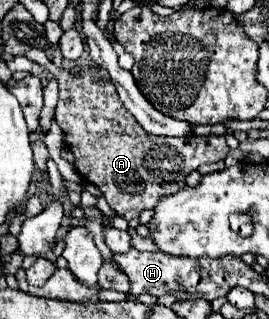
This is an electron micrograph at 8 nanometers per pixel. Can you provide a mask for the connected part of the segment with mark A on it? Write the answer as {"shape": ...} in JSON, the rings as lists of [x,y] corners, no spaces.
{"shape":[[[31,48],[25,57],[45,68],[55,75],[59,82],[59,102],[55,110],[55,120],[61,126],[65,134],[65,144],[75,156],[75,168],[81,174],[85,182],[91,182],[99,186],[103,192],[107,204],[125,220],[137,218],[143,210],[151,210],[157,206],[157,200],[165,194],[173,194],[185,186],[185,178],[189,172],[197,170],[201,164],[225,160],[229,146],[225,144],[225,136],[181,136],[181,138],[169,138],[169,136],[153,136],[145,132],[133,114],[129,110],[123,110],[123,104],[117,96],[117,90],[113,88],[113,82],[109,80],[109,72],[97,68],[97,66],[83,66],[81,76],[71,76],[69,70],[58,68],[49,59],[45,50]]]}

